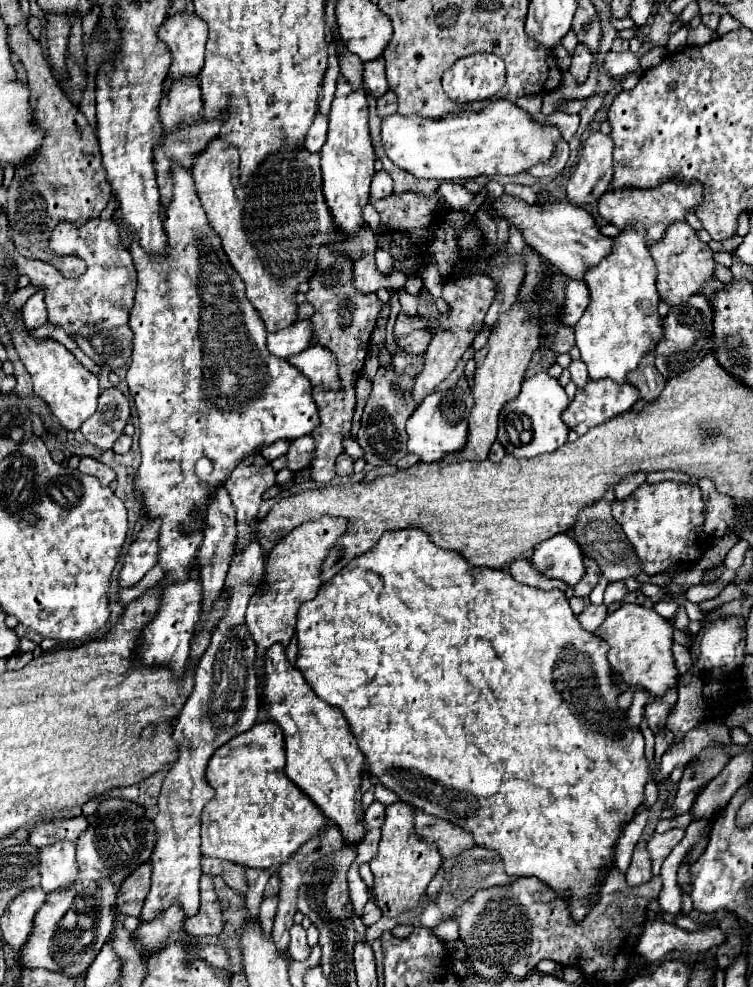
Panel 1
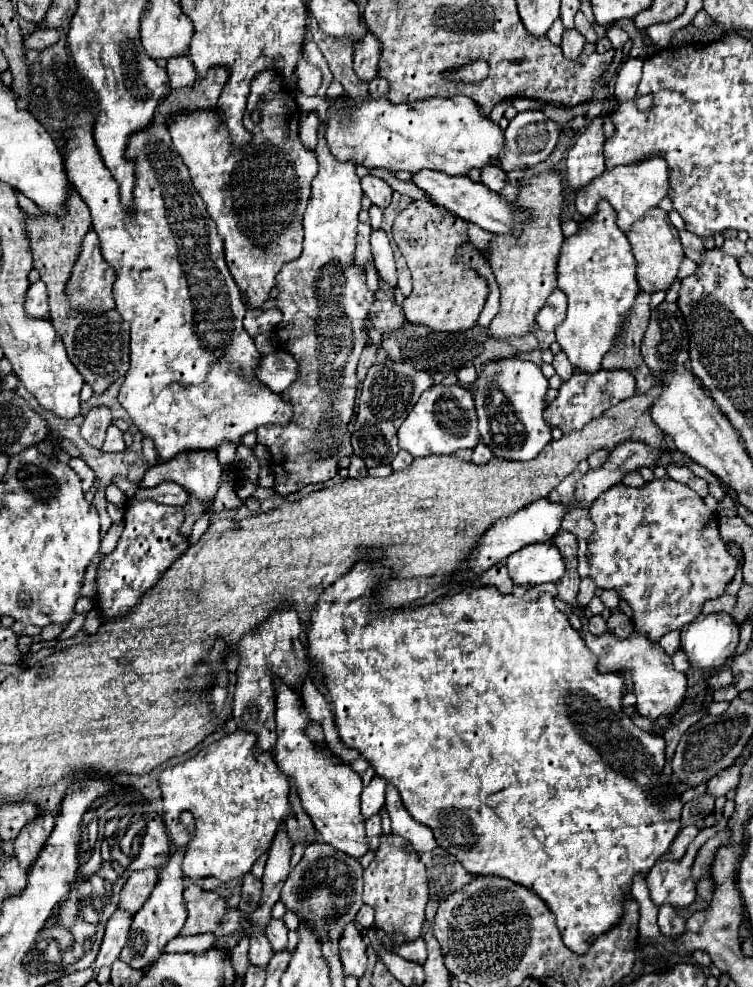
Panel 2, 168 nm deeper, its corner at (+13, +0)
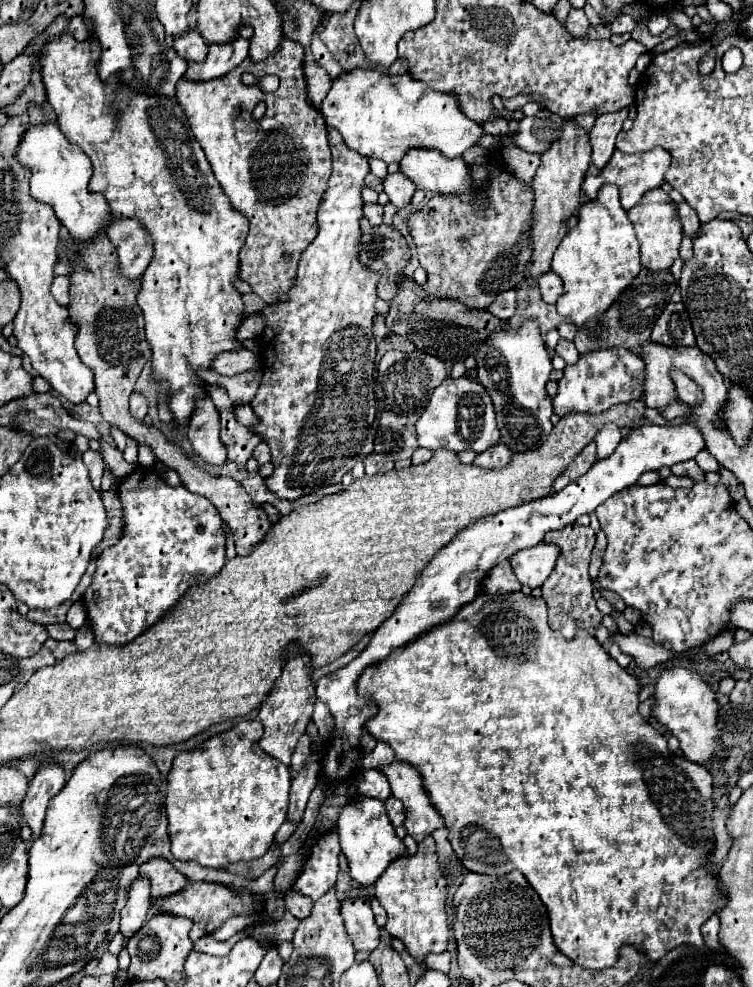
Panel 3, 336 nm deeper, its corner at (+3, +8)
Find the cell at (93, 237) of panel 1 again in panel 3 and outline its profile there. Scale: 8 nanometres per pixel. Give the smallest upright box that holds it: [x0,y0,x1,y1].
[108,218,154,278]

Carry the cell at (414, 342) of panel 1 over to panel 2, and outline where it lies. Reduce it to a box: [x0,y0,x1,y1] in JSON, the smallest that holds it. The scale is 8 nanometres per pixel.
[370,286,406,336]

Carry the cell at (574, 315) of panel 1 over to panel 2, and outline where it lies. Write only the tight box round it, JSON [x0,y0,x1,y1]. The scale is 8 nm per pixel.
[536,288,566,332]

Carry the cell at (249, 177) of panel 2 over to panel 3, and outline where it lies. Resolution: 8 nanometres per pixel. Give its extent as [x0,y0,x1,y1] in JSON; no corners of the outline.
[176,40,332,304]

